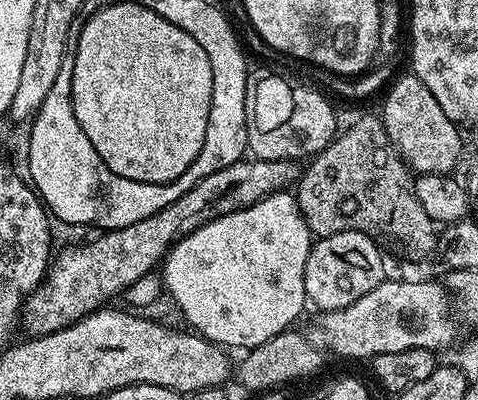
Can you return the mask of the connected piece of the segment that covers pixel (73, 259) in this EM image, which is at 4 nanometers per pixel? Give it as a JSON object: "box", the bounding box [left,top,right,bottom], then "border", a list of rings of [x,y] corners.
{"box":[21,157,301,336],"border":[[[252,157],[251,162],[240,160],[205,176],[193,188],[189,188],[173,204],[137,220],[137,224],[120,230],[100,233],[100,238],[84,246],[71,246],[54,255],[47,276],[27,296],[21,311],[21,326],[31,336],[52,334],[80,322],[87,314],[93,314],[114,294],[122,295],[137,280],[152,273],[167,257],[171,247],[186,234],[209,224],[234,210],[260,202],[271,194],[288,189],[287,186],[300,177],[301,170],[295,162],[285,160],[261,160]]]}

